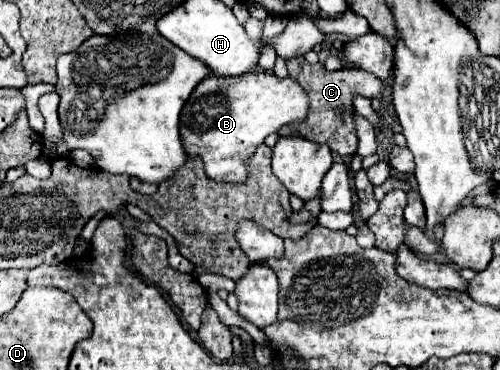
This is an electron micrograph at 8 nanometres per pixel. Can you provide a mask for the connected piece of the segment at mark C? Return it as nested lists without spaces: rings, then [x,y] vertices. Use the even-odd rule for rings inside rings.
[[[302,55],[292,57],[288,61],[288,73],[306,89],[306,93],[310,97],[310,113],[304,123],[294,123],[294,125],[282,127],[280,135],[290,135],[296,131],[300,137],[328,145],[338,155],[352,155],[358,145],[354,120],[350,117],[352,115],[352,111],[350,111],[352,109],[352,93],[360,93],[368,99],[376,99],[378,95],[382,95],[386,81],[380,81],[378,77],[372,77],[370,73],[364,73],[362,69],[326,71],[322,63],[310,65]]]

